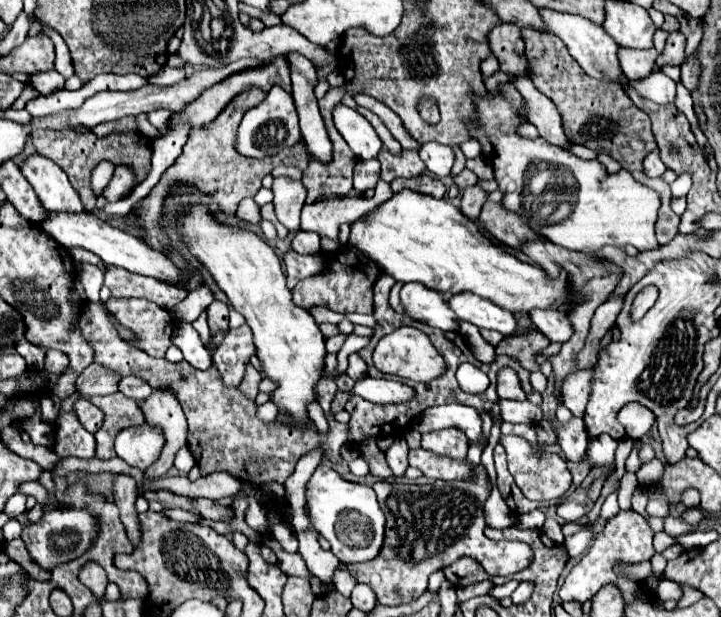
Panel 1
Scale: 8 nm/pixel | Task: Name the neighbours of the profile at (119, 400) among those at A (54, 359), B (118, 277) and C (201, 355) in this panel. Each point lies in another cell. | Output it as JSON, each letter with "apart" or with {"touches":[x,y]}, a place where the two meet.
{"A":"apart","B":"apart","C":"apart"}

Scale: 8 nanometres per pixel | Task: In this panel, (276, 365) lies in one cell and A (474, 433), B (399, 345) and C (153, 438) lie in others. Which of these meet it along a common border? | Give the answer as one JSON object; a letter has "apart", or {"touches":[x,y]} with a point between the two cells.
{"A":"apart","B":"apart","C":"apart"}

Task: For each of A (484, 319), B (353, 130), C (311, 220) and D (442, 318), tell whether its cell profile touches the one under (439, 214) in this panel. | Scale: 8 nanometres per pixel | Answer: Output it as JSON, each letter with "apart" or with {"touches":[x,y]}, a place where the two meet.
{"A":{"touches":[482,298]},"B":"apart","C":{"touches":[373,208]},"D":{"touches":[424,286]}}

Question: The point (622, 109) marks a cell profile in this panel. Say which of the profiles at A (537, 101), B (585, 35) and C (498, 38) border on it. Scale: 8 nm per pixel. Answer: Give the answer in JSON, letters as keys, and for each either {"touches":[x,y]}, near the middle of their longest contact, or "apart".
{"A":{"touches":[554,106]},"B":{"touches":[576,60]},"C":{"touches":[524,51]}}

